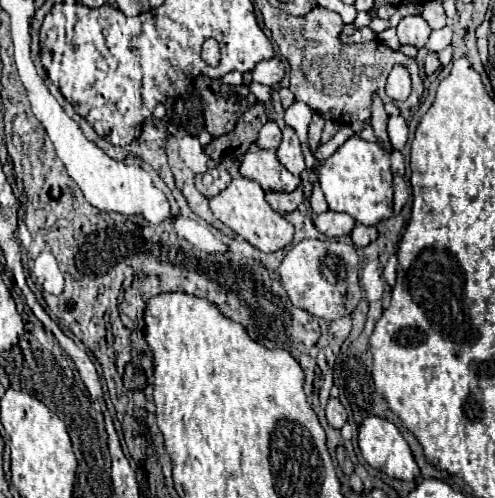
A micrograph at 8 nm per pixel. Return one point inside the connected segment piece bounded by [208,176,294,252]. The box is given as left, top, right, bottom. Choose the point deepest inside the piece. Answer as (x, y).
(241, 206)

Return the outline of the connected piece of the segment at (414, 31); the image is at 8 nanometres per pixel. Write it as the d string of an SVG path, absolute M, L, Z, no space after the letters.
M406 16L398 24L398 38L402 44L412 44L416 48L422 48L428 42L430 26L422 16Z

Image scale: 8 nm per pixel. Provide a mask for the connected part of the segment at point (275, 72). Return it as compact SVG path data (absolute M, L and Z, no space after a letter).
M270 58L270 60L262 60L254 66L252 70L254 82L264 84L264 86L276 86L282 82L284 78L284 64L280 62L280 58Z

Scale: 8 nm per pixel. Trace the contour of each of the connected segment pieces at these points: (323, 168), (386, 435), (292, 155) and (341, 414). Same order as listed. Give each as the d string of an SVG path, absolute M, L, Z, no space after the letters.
M358 134L348 138L330 158L320 164L320 186L332 212L346 212L364 226L392 218L392 170L390 156L380 144L362 140Z
M368 416L362 420L358 426L358 446L372 468L392 478L414 480L420 474L400 430L380 416Z
M292 130L284 132L282 144L280 144L280 148L276 150L276 154L278 154L278 160L280 160L280 162L286 166L286 170L290 170L292 174L300 176L300 174L306 170L298 136L296 136Z
M330 398L328 400L328 406L326 406L326 418L328 418L328 424L336 430L340 430L344 424L346 424L346 410L344 406L340 404L340 400L336 398Z

